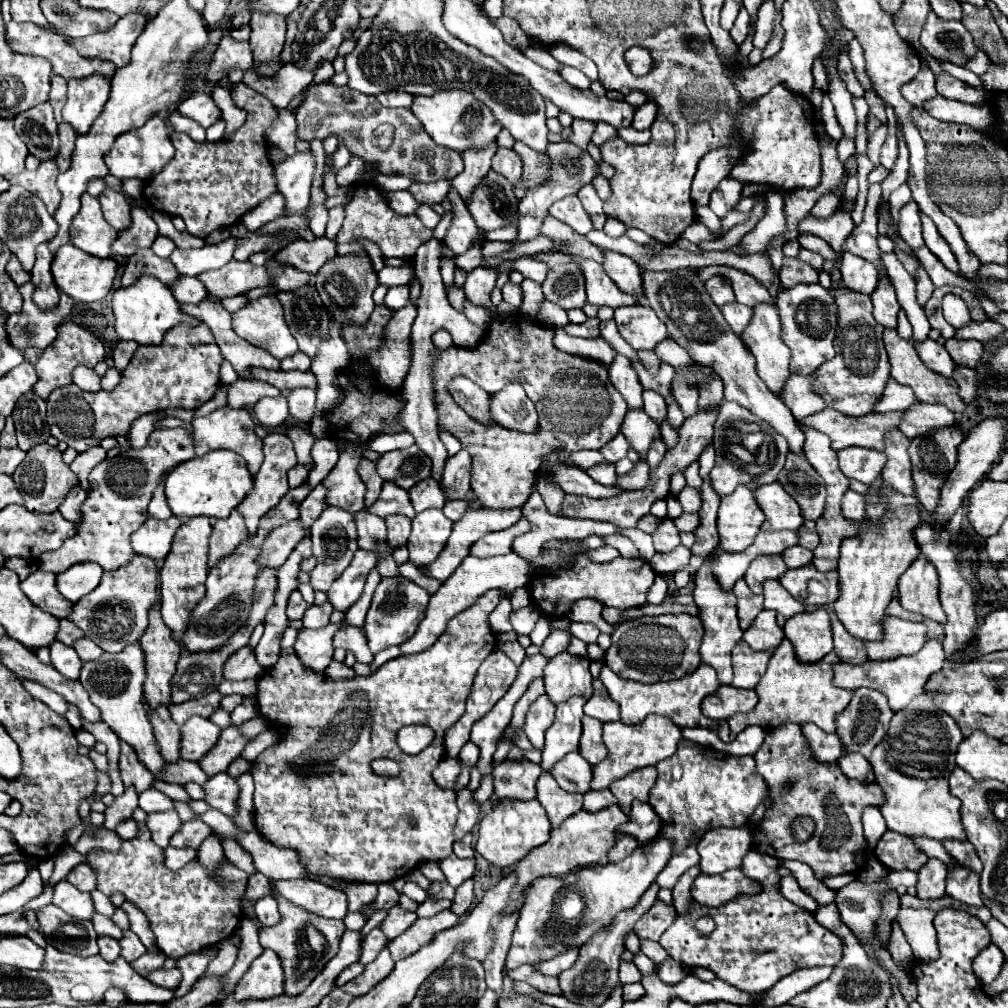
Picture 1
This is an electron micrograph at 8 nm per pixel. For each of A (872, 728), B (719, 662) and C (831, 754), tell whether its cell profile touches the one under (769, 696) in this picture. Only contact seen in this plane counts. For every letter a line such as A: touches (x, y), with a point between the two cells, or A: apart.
A: touches (842, 711)
B: apart
C: touches (818, 727)

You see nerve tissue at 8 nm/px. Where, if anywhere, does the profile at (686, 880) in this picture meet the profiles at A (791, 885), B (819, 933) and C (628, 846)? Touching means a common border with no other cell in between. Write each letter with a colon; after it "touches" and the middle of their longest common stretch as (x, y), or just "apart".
A: apart
B: touches (687, 909)
C: apart

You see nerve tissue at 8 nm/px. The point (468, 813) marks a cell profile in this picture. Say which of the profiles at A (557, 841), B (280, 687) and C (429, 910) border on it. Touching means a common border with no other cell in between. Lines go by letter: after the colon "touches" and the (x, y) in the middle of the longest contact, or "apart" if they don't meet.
A: apart
B: touches (456, 817)
C: apart

